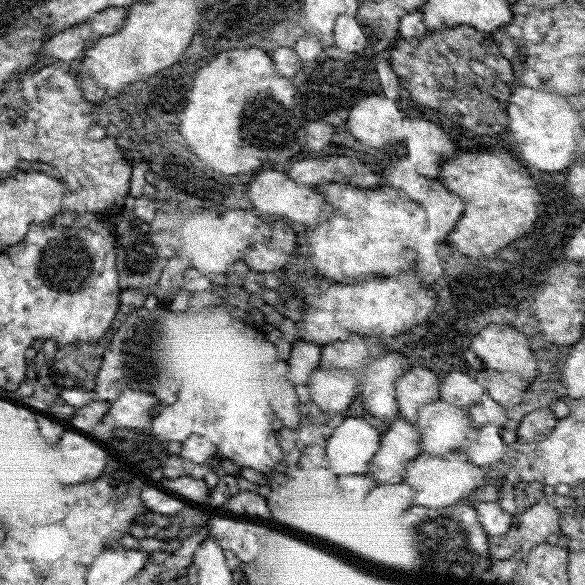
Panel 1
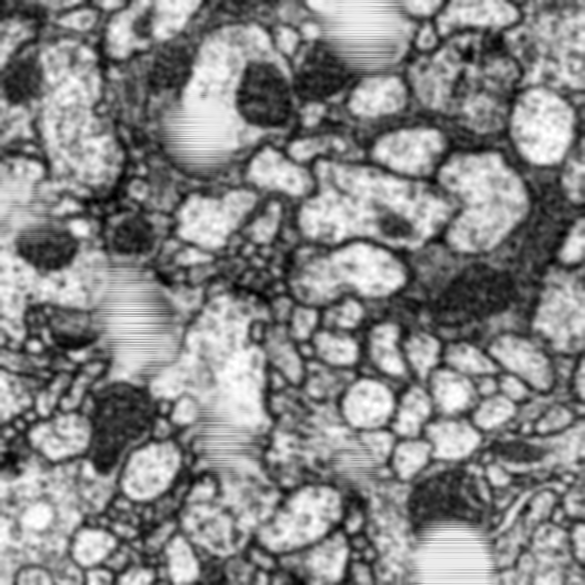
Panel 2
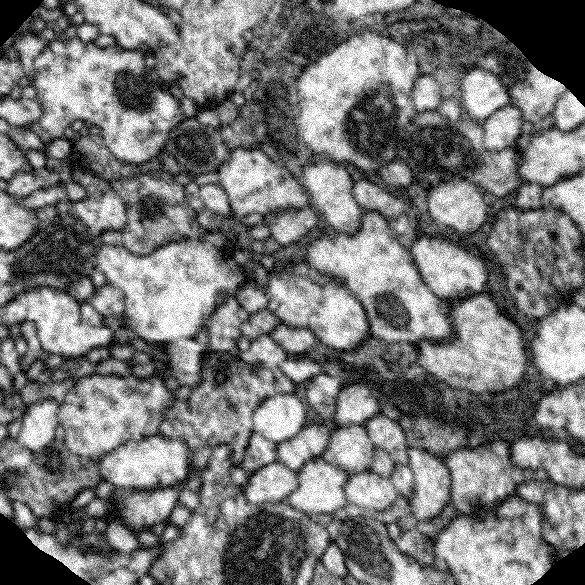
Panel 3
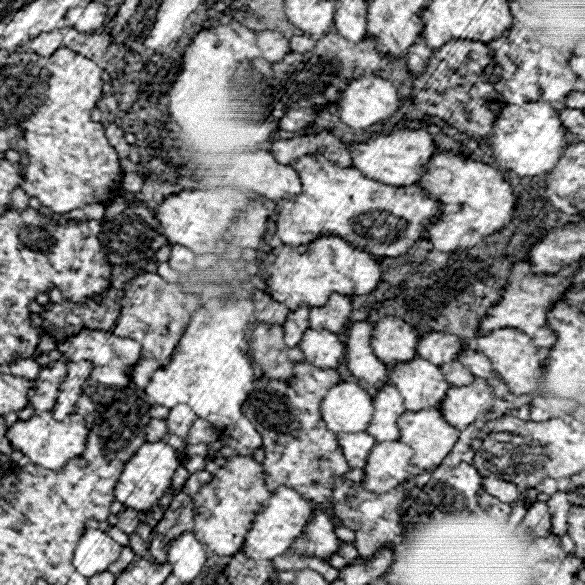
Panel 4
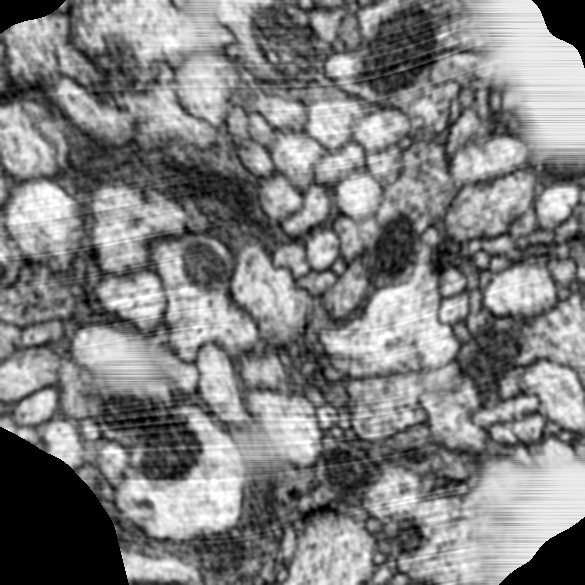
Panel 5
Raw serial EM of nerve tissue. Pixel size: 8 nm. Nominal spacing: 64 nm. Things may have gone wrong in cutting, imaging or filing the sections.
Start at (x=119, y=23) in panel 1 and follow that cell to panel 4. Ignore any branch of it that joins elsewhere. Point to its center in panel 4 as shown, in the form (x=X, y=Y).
(x=90, y=17)

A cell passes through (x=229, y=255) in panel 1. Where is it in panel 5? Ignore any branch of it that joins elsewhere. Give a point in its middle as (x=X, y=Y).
(x=294, y=430)

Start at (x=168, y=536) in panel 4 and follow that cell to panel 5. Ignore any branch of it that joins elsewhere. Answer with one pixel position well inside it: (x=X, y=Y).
(x=525, y=223)

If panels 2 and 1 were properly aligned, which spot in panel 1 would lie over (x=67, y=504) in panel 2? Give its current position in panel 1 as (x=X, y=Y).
(x=82, y=528)

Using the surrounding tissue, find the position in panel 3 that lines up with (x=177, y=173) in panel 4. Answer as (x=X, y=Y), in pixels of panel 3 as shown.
(x=265, y=131)

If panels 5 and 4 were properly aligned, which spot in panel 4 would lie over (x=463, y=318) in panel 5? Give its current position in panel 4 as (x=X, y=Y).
(x=165, y=420)

